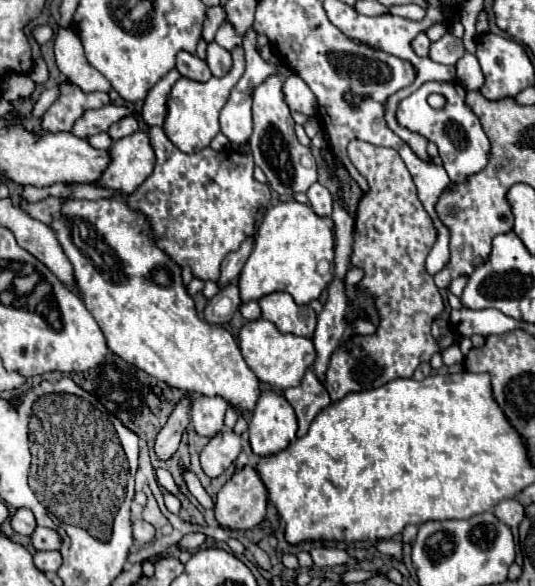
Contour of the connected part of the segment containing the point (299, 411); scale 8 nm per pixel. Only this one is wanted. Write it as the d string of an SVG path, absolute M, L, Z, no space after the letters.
M310 368L306 370L300 386L284 390L284 398L290 402L290 406L296 412L296 418L298 418L296 436L298 438L302 438L308 432L316 414L330 404L330 396L328 396L326 388L322 386L322 382L314 376L314 372Z

